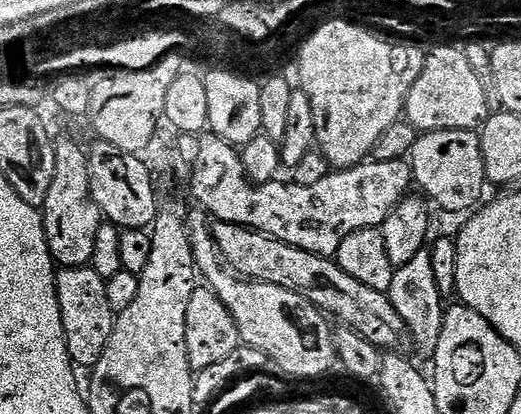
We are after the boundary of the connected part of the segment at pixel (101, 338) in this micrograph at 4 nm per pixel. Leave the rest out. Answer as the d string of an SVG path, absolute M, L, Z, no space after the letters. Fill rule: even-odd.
M85 265L73 267L72 269L60 268L55 274L55 290L57 291L57 299L61 307L61 323L65 331L65 339L69 347L71 362L76 367L83 368L84 365L87 371L94 370L96 363L101 359L101 355L109 343L109 335L113 335L113 327L115 326L117 316L113 311L113 307L109 307L106 280L92 267Z

